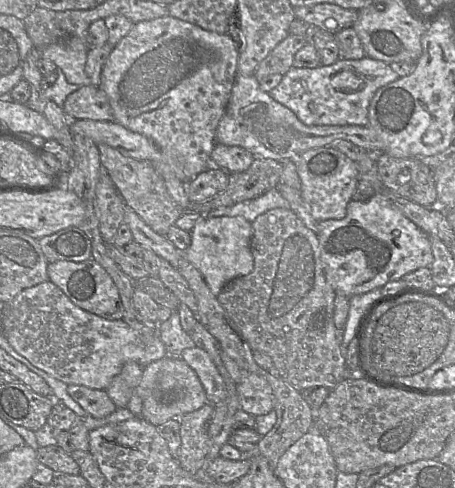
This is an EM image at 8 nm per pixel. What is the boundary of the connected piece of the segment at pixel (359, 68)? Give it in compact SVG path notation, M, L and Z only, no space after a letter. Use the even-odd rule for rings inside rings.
M368 56L359 60L339 59L334 64L316 68L291 67L283 75L281 82L272 89L269 95L285 107L293 111L298 119L307 126L318 125L359 125L369 124L368 108L376 91L381 87L396 81L400 76L392 70L386 62L372 59ZM313 102L316 111L309 109L309 103Z

